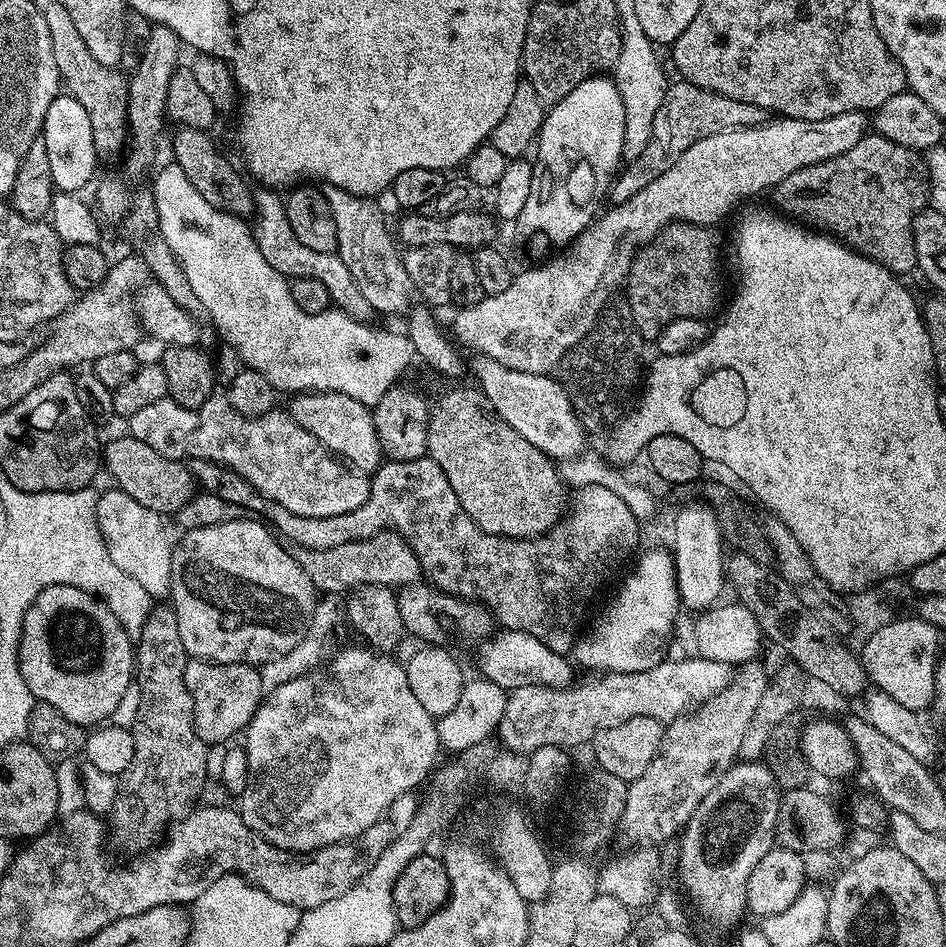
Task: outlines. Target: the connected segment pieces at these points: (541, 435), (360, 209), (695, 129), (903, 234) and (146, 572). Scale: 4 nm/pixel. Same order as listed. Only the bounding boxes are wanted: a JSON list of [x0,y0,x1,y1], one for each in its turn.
[[472,356,586,461],[322,184,417,316],[610,82,766,204],[774,134,929,274],[94,487,173,597]]

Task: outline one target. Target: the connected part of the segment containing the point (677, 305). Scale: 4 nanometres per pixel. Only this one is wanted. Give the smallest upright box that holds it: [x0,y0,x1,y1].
[626,222,720,341]

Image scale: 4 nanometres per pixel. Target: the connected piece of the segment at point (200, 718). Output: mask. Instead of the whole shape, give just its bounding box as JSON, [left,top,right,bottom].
[184,658,266,746]

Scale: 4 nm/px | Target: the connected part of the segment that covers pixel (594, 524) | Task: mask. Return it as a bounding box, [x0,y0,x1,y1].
[187,455,641,654]

